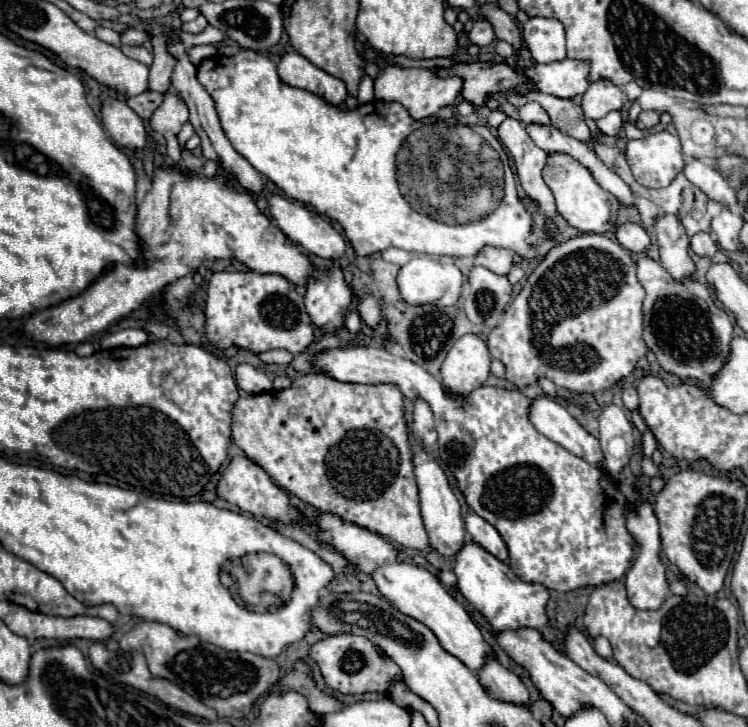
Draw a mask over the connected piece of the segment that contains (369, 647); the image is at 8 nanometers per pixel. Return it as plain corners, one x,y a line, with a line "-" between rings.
330,635
308,649
312,661
318,663
326,685
342,695
362,695
362,693
382,693
388,695
396,681
402,681
402,671
390,657
386,657
372,641
358,635

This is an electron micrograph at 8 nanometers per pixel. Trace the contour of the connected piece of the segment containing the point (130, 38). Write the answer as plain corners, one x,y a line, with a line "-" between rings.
128,29
128,33
124,31
122,35
120,35
120,43
122,45
144,45
148,41
148,35
144,33
144,31
140,31
140,29

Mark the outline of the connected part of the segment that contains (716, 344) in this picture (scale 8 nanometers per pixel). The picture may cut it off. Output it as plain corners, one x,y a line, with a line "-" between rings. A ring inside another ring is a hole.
646,253
636,261
638,281
646,289
644,299
644,341
654,351
662,369
682,377
708,381
724,365
732,339
732,317
714,303
708,285
696,279
676,281

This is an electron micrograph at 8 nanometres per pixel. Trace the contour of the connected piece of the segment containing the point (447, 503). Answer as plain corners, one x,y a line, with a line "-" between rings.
414,443
412,449
414,449
414,473
416,473
416,481
418,481
418,491
420,491
420,509
422,509
422,519
426,525
430,545
444,559
452,559
466,541
466,529
464,529
464,521
460,515
460,503
458,503
456,495
452,493
444,471
424,451
424,447
420,443

